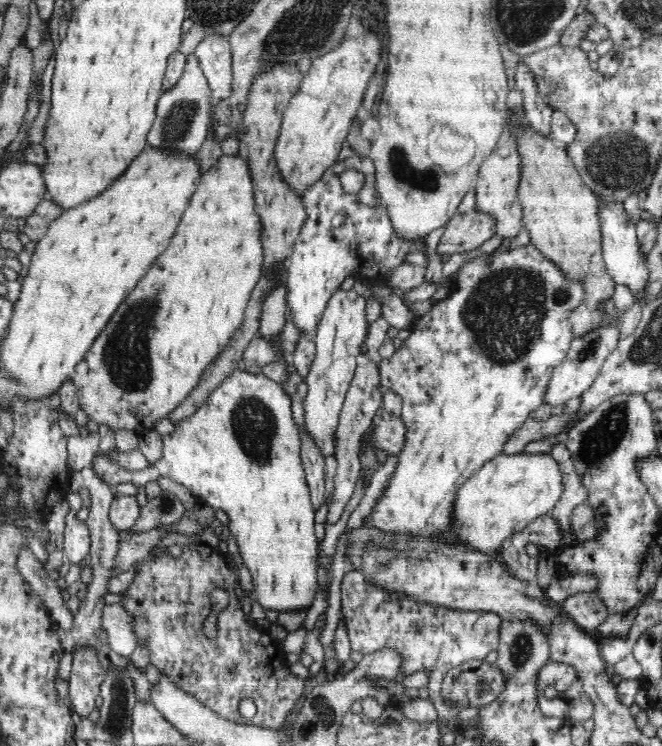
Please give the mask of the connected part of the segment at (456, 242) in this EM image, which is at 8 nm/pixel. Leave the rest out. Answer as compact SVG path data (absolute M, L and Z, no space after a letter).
M471 209L464 214L456 213L448 222L437 245L440 254L462 254L479 248L486 240L496 235L494 217Z

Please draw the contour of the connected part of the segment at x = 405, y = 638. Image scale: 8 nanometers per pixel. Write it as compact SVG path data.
M351 570L342 577L341 582L341 606L340 611L351 644L351 650L360 654L372 654L382 648L391 648L401 654L402 662L399 670L400 677L407 677L418 670L424 670L429 675L430 700L434 702L434 708L440 712L438 716L442 720L448 720L454 716L459 708L450 706L441 695L440 684L443 683L446 673L464 662L470 660L483 660L492 650L497 650L499 643L499 632L502 618L494 612L484 612L482 610L467 611L444 607L444 605L434 605L418 599L410 599L404 593L398 591L388 591L384 587L372 585L365 580L364 574L360 570Z

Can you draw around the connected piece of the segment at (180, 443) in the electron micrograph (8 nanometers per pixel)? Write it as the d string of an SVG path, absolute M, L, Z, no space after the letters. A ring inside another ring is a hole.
M234 370L224 382L214 389L212 394L209 394L204 402L204 405L190 418L186 418L182 422L175 423L175 431L169 435L162 436L163 450L162 456L159 460L150 464L149 467L139 470L138 472L129 471L123 464L110 460L108 456L97 454L93 458L91 466L93 471L97 474L100 480L103 480L108 486L114 488L117 484L135 484L136 486L144 486L152 480L157 480L160 476L168 476L172 480L179 482L186 486L188 490L198 498L202 498L205 504L212 506L214 509L220 509L227 513L229 518L229 530L234 538L237 540L239 553L242 556L243 564L250 571L253 586L252 596L256 602L257 610L261 613L265 612L273 617L280 612L300 612L300 610L310 610L310 606L314 604L314 598L316 598L316 590L318 590L317 581L317 568L319 558L319 543L316 539L316 532L314 526L315 508L311 503L311 494L307 480L305 479L305 472L303 469L303 462L301 457L301 437L300 430L297 428L297 424L294 421L293 414L291 413L292 398L288 396L282 388L279 382L270 380L262 373L253 374L246 370Z

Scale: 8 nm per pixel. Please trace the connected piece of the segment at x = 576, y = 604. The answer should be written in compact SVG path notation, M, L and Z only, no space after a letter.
M578 592L568 596L562 603L563 612L585 632L598 628L609 612L595 592Z

